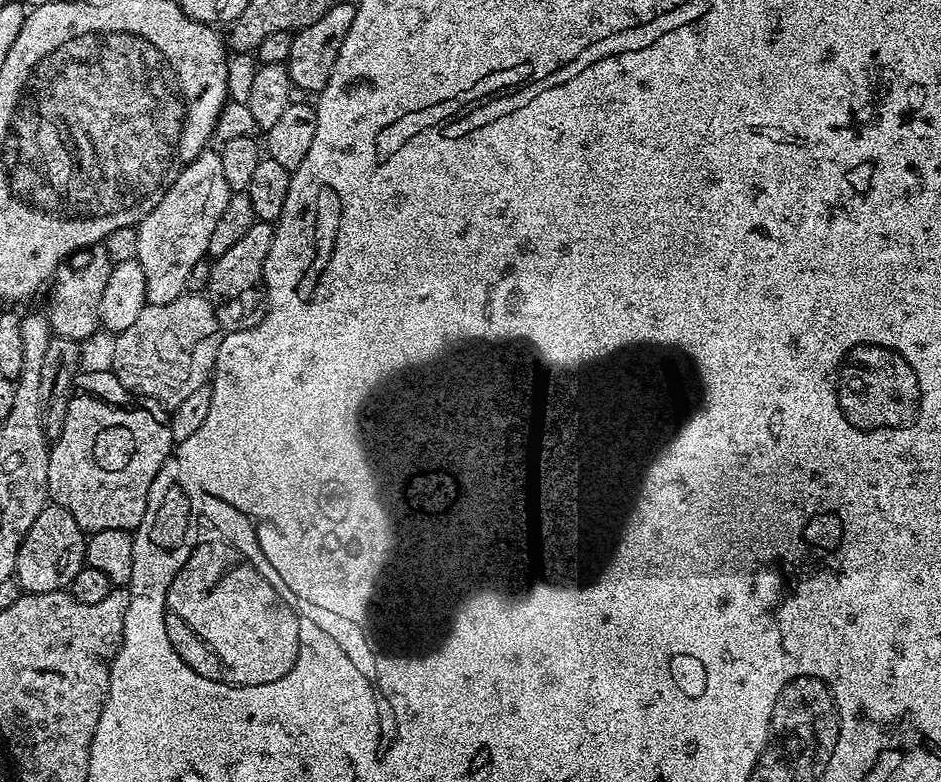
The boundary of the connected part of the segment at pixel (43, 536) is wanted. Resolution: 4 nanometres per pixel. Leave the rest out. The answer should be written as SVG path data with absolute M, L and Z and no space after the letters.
M47 503L34 518L34 526L26 530L26 538L22 538L22 546L18 550L14 578L20 583L24 592L59 592L71 585L74 574L85 567L84 541L86 533L74 522L74 514L70 514L62 506Z

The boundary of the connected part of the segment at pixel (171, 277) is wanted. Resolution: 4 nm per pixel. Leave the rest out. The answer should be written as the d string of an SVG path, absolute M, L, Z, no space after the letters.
M205 150L200 155L195 156L179 174L175 180L168 185L162 202L150 210L150 214L140 221L136 228L138 234L138 254L142 270L146 274L146 298L149 304L165 304L174 302L174 298L185 295L188 280L194 264L205 259L210 234L214 231L214 226L218 223L218 218L222 214L222 209L226 207L230 195L230 189L226 182L226 177L222 175L222 158L219 151Z

